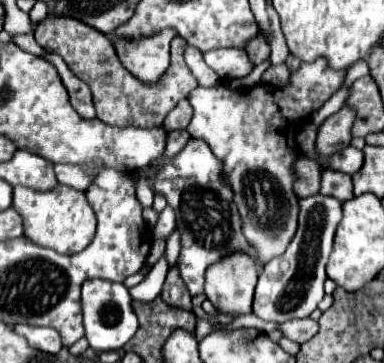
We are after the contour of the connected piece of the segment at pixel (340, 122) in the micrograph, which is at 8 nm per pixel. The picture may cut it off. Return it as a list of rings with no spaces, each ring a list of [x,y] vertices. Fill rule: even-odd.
[[[343,105],[335,115],[325,119],[317,135],[317,153],[321,157],[329,157],[335,151],[349,147],[353,117],[355,117],[353,109],[349,109],[349,105]]]

